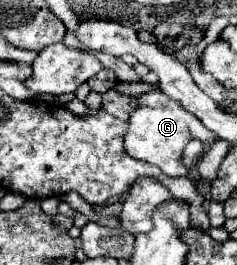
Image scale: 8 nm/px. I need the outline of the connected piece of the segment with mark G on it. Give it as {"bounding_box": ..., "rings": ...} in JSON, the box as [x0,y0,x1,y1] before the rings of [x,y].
{"bounding_box":[124,90,216,176],"rings":[[[160,90],[138,96],[138,108],[130,114],[128,132],[124,136],[124,148],[132,158],[158,166],[166,176],[186,176],[188,170],[182,166],[180,158],[184,146],[192,139],[201,140],[208,152],[216,136],[196,116],[186,112],[178,102],[170,100]]]}

